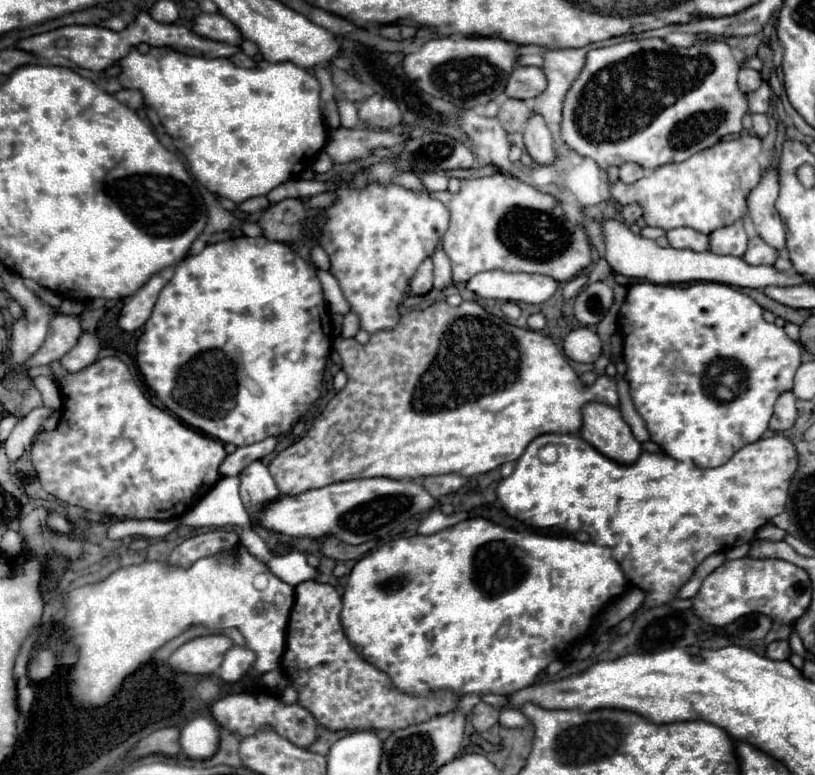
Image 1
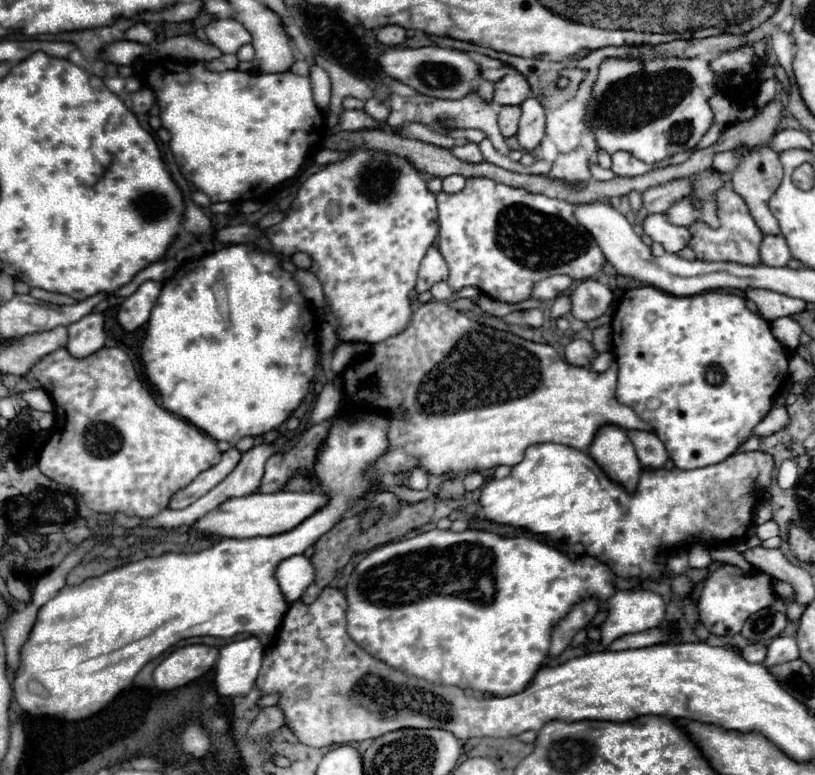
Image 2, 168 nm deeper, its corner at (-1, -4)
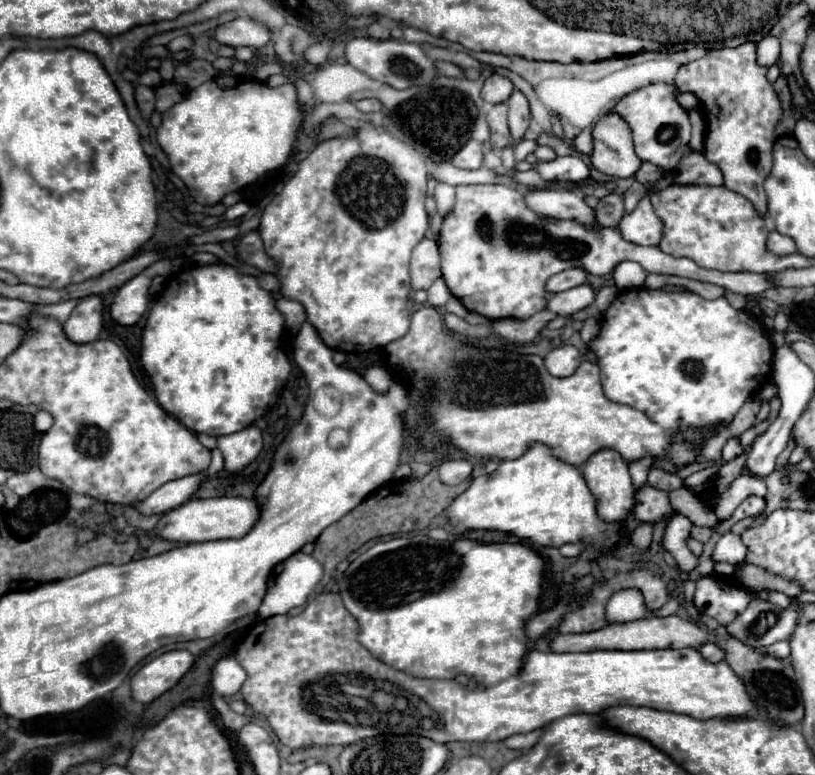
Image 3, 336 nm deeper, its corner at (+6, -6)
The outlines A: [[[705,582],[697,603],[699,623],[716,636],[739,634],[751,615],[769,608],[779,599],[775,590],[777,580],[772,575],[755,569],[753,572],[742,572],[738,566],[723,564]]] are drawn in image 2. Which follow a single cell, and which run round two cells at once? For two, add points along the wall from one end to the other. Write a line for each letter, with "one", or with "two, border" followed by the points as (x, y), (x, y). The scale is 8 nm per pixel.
A: one

